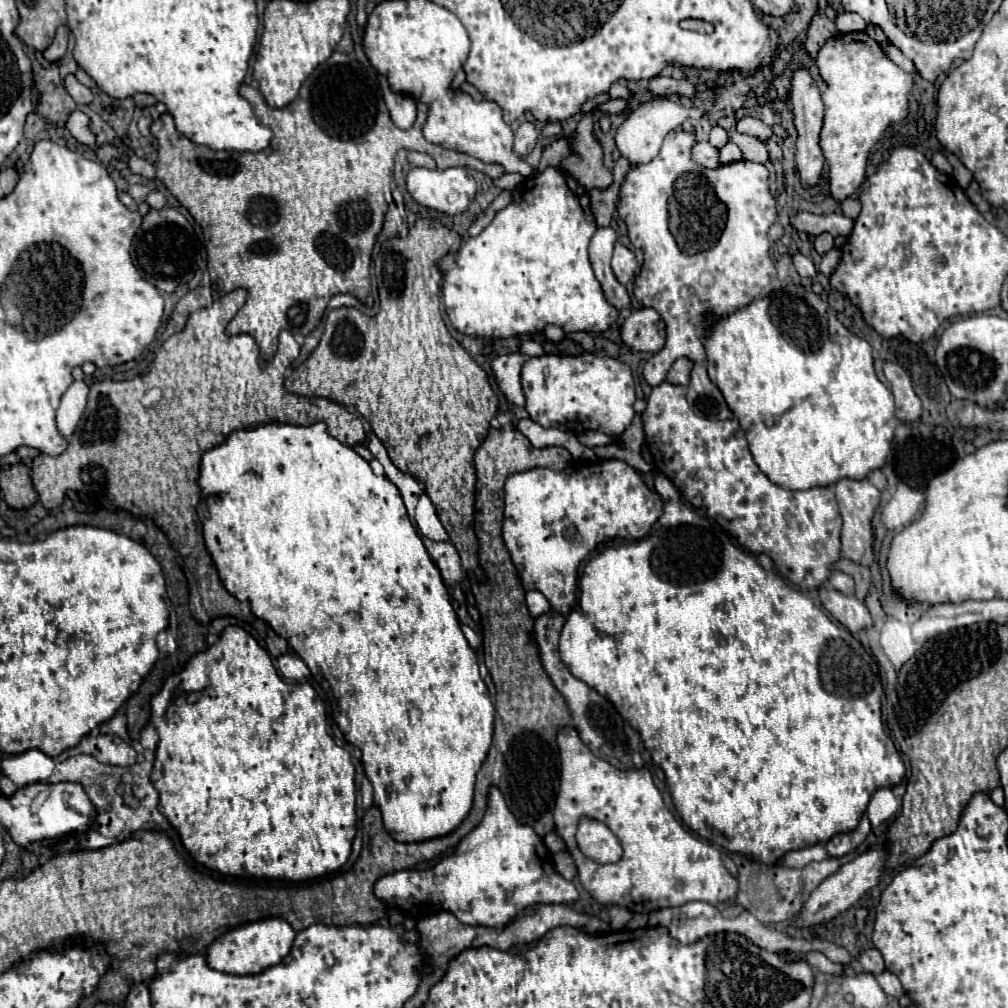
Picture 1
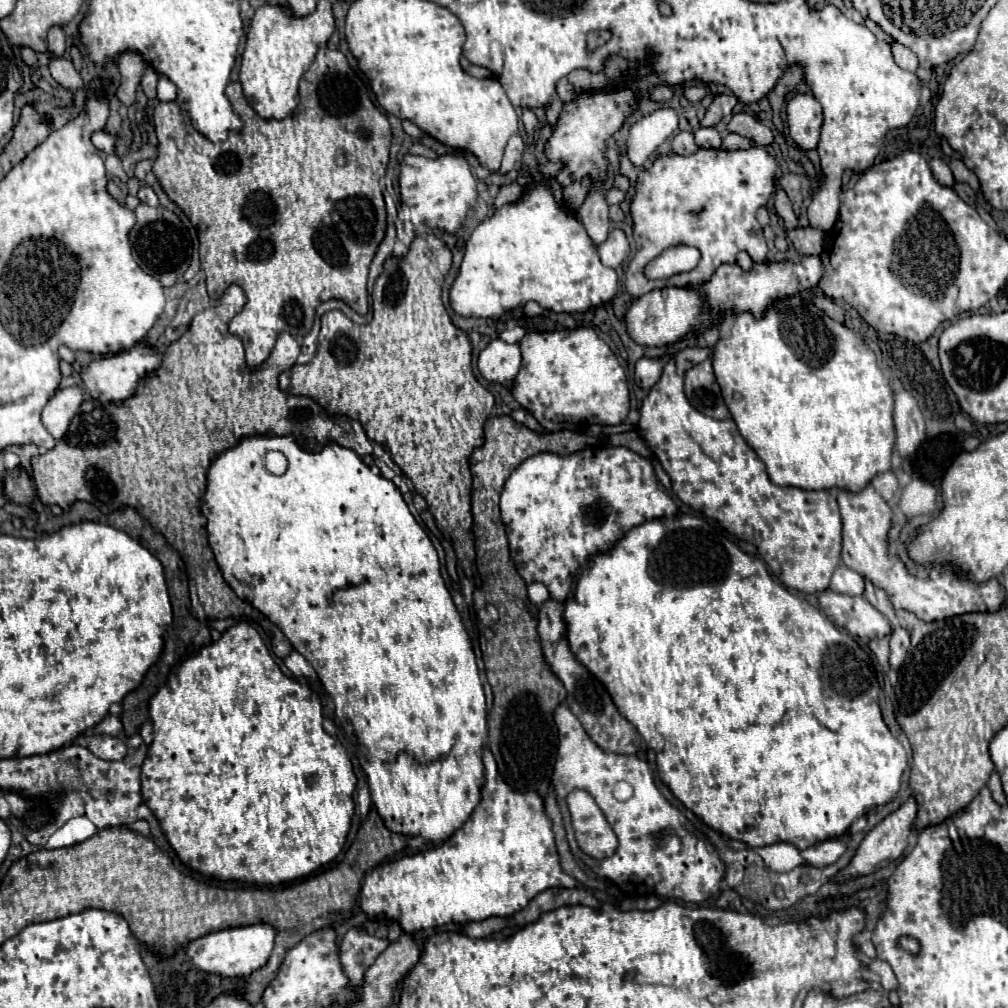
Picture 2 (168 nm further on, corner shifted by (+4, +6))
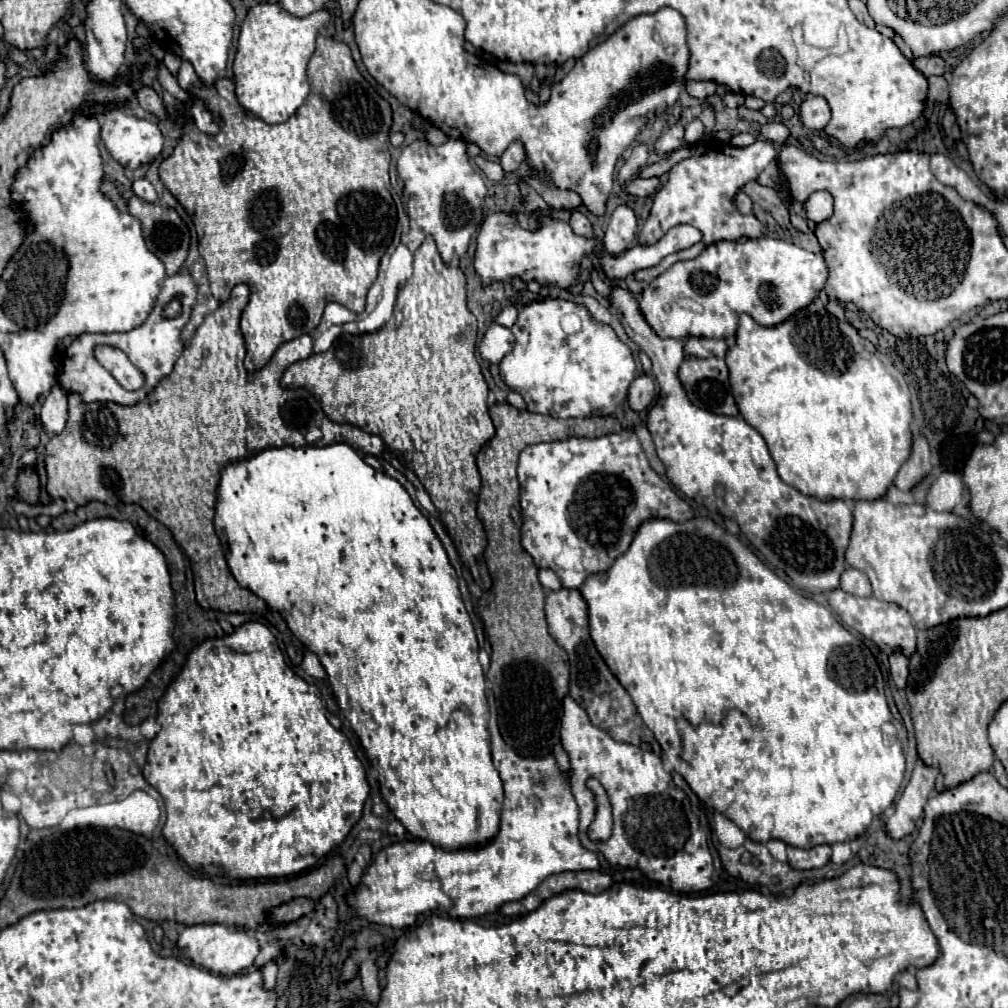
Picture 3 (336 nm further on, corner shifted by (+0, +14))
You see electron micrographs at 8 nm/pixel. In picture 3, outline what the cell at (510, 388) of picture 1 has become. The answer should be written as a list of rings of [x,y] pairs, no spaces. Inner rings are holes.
[[[492,324],[486,330],[478,350],[484,360],[498,364],[512,350],[512,346],[514,346],[514,336],[512,336],[510,328],[504,328],[500,324]]]

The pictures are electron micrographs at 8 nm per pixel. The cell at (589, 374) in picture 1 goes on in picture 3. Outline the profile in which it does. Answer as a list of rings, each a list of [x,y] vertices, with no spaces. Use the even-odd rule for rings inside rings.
[[[544,298],[520,308],[518,320],[512,326],[516,338],[514,348],[500,362],[502,380],[516,390],[530,412],[548,414],[554,418],[576,418],[592,414],[612,414],[618,404],[626,400],[628,388],[636,378],[636,362],[630,348],[616,336],[616,332],[596,322],[584,306],[564,298]]]

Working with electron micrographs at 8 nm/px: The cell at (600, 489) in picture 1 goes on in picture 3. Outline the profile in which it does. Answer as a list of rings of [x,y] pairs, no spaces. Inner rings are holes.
[[[620,432],[620,434],[608,434],[608,436],[602,436],[602,438],[570,438],[570,440],[564,440],[564,442],[544,442],[544,444],[534,444],[534,446],[528,446],[522,450],[520,454],[520,462],[518,462],[518,482],[520,482],[520,504],[522,504],[522,516],[524,516],[524,524],[522,524],[522,546],[524,550],[534,558],[534,564],[538,568],[552,568],[554,572],[558,572],[558,576],[562,578],[562,586],[564,588],[580,588],[584,584],[584,580],[590,576],[590,574],[596,574],[596,572],[606,572],[612,562],[622,556],[638,526],[650,518],[668,518],[668,520],[676,520],[676,522],[684,522],[684,520],[690,520],[694,518],[694,510],[690,508],[690,504],[686,504],[686,500],[682,500],[676,490],[664,482],[648,464],[644,452],[642,452],[642,446],[640,446],[640,440],[634,432]],[[566,550],[572,550],[578,554],[578,560],[576,560],[576,566],[572,564],[566,564],[564,560],[564,554],[568,554]]]

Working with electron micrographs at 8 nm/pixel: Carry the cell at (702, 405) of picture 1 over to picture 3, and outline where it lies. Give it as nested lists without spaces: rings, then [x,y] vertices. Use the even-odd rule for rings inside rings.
[[[684,356],[678,370],[678,380],[684,386],[688,400],[712,414],[738,416],[738,406],[730,392],[728,368],[722,358]]]

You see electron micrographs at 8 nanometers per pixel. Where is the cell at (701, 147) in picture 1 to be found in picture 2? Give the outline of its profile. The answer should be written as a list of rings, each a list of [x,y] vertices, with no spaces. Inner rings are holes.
[[[680,132],[674,140],[672,140],[672,148],[676,154],[682,154],[682,156],[690,156],[694,152],[698,152],[698,144],[694,142],[694,134],[692,132]]]

